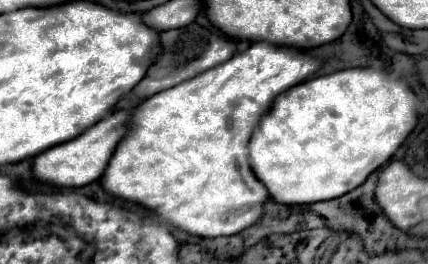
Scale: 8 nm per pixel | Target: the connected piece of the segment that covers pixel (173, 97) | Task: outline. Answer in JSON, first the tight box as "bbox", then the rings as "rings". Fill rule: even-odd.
{"bbox":[100,43,322,237],"rings":[[[252,43],[246,51],[236,53],[224,65],[200,73],[192,81],[184,81],[172,89],[152,95],[134,107],[128,131],[118,143],[118,151],[108,161],[100,177],[106,193],[136,203],[160,217],[160,221],[196,235],[220,237],[234,235],[258,221],[262,205],[268,199],[266,187],[254,177],[248,163],[248,141],[260,117],[270,109],[272,99],[286,89],[306,81],[322,65],[322,59],[310,57],[294,47],[276,47],[268,43]]]}

